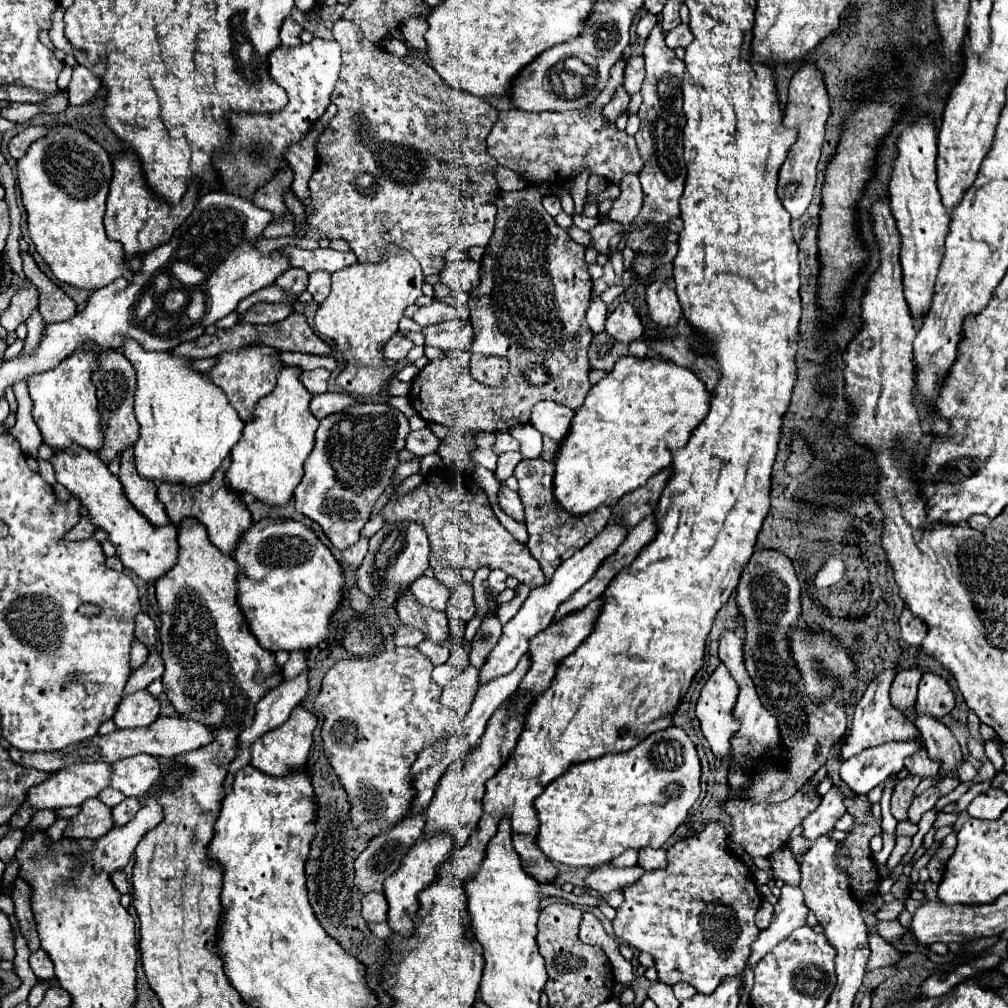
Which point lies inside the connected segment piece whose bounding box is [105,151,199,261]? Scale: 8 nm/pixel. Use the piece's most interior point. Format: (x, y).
(135, 217)

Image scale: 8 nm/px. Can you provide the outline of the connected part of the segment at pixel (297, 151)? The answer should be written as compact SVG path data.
M331 103L331 105L327 107L327 111L323 113L323 117L319 117L319 119L311 125L309 133L307 133L299 143L293 143L293 145L289 147L289 153L287 153L289 167L291 167L293 173L295 173L291 189L293 189L293 193L303 201L307 213L311 211L311 193L309 193L309 185L307 185L307 183L309 183L313 171L315 171L315 147L313 147L313 145L315 145L317 137L321 135L321 131L325 129L325 125L329 123L329 119L331 119L335 113L337 113L337 107Z

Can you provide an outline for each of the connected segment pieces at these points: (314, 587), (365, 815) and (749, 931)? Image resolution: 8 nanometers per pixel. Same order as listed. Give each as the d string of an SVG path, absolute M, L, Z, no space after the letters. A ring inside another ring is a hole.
M257 521L241 539L235 561L239 563L239 607L265 649L309 651L327 639L331 617L343 601L345 575L309 527L297 521Z
M395 647L373 657L341 659L323 677L315 709L325 717L321 731L325 755L349 795L353 827L365 837L381 835L405 817L405 807L413 799L409 767L425 745L439 739L445 731L453 733L455 729L457 715L441 705L441 687L431 681L431 671L433 663L417 647Z
M709 823L701 833L677 841L667 849L669 867L647 871L641 881L623 889L625 901L617 909L613 929L627 945L653 955L659 981L675 985L679 981L691 983L699 993L713 993L721 979L735 975L745 967L751 943L757 937L755 913L761 905L761 895L751 871L739 857L727 849L727 831L723 823Z

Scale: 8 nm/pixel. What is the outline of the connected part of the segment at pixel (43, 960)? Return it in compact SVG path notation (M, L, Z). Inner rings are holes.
M37 949L31 953L29 957L29 963L31 963L31 969L33 973L39 977L39 979L53 979L53 963L49 959L49 955L43 951L43 949Z

